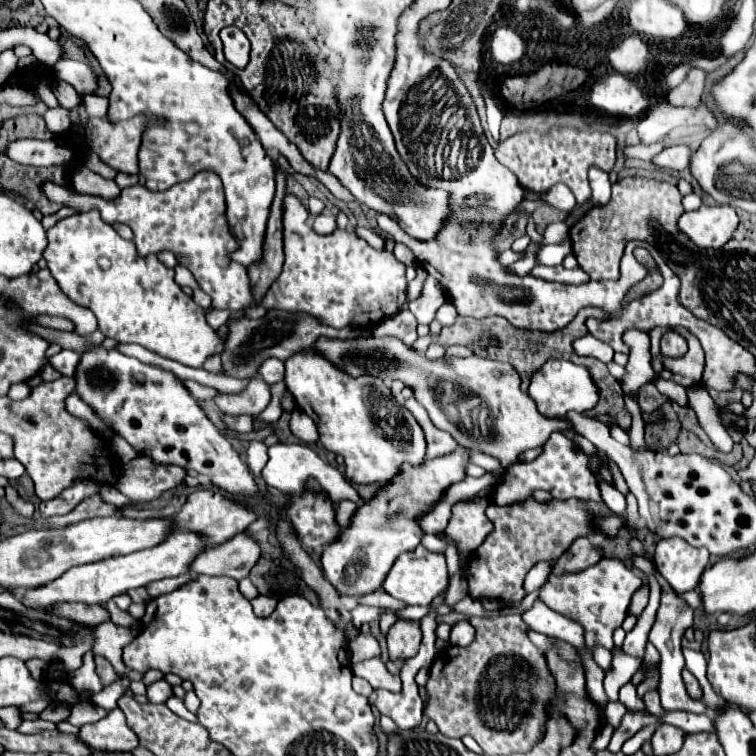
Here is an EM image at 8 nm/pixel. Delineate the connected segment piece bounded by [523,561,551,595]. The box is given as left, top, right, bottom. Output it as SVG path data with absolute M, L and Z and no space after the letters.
M541 561L539 565L535 565L535 567L529 571L529 575L525 577L525 585L523 585L523 589L525 589L527 595L533 593L533 591L537 591L537 589L545 583L545 573L549 573L549 565L551 565L551 563Z

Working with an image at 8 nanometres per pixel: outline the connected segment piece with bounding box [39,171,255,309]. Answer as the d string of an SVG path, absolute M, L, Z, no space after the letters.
M199 171L193 179L177 183L171 189L157 191L157 193L141 185L125 187L119 193L119 197L111 201L103 197L83 195L83 193L77 193L73 187L57 185L51 181L41 183L39 187L41 187L41 193L53 203L65 205L79 213L95 209L99 211L105 223L109 225L123 223L131 227L135 235L133 241L141 257L157 255L161 251L171 251L177 263L191 271L201 291L205 291L213 299L215 309L243 309L255 303L253 285L251 285L247 267L231 259L231 253L239 249L239 243L227 223L223 185L217 173Z

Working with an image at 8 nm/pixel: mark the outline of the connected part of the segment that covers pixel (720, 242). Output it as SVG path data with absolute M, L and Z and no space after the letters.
M701 205L697 211L689 211L689 213L683 213L683 215L681 215L679 227L681 227L681 231L683 231L697 247L721 249L721 247L733 237L733 231L737 229L737 213L735 213L735 209L729 207L729 205L717 205L717 207Z

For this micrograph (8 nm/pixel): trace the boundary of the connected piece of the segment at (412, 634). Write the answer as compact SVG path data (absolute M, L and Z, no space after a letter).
M399 619L397 623L391 625L391 629L387 633L389 655L393 661L415 657L419 651L419 643L421 643L419 621Z

